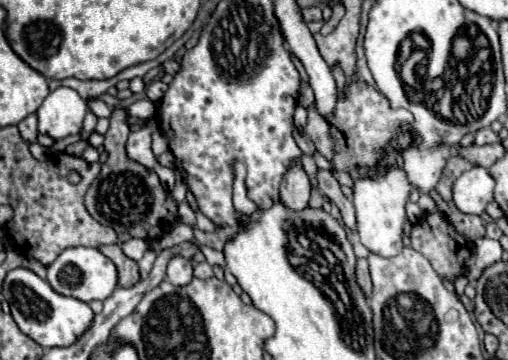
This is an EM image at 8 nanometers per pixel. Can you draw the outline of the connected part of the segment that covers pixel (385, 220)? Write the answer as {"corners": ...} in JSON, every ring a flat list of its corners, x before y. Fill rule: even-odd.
{"corners":[[390,169,384,175,372,175,356,179,354,183,354,207,356,207,356,229,360,243,380,257,396,257,402,249,406,211,404,205,408,201,410,185,408,177,402,169]]}

